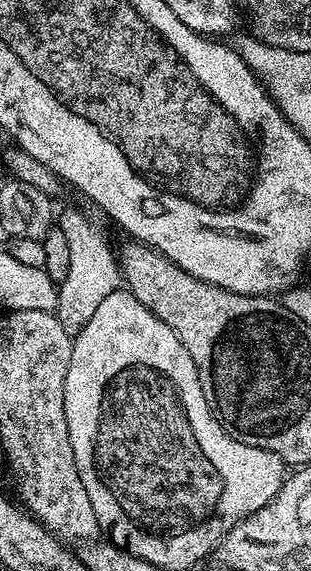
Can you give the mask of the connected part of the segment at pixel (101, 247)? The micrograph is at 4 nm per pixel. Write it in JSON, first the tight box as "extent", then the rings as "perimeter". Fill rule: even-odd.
{"extent":[57,210,122,332],"perimeter":[[[77,210],[60,211],[59,229],[67,236],[67,244],[71,251],[71,268],[67,272],[67,280],[59,283],[57,288],[57,319],[70,332],[81,330],[95,316],[99,304],[111,296],[122,285],[121,264],[118,255],[109,247],[109,242],[93,227],[91,219]]]}

